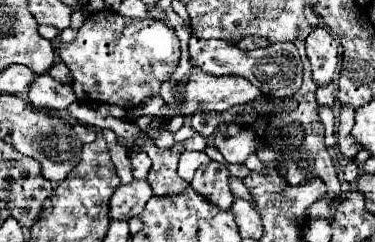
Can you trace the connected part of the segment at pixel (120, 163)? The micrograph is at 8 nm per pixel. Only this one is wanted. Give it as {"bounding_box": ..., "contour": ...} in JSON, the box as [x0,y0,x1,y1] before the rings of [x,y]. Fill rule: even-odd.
{"bounding_box":[101,129,134,183],"contour":[[[102,129],[101,133],[106,139],[112,162],[116,167],[116,171],[121,179],[121,183],[131,183],[134,180],[134,178],[132,174],[131,163],[127,156],[128,153],[126,148],[122,147],[117,142],[116,134],[113,131],[110,131],[109,129]]]}

